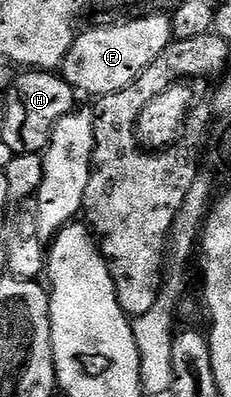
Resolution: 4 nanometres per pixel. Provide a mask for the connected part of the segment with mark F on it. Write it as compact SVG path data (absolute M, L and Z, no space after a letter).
M147 16L144 20L135 20L132 24L119 24L116 28L95 28L92 32L80 31L75 37L69 54L62 62L61 75L75 88L76 93L92 98L112 96L131 87L147 67L171 45L171 16Z

